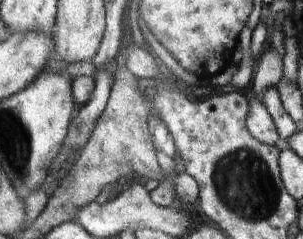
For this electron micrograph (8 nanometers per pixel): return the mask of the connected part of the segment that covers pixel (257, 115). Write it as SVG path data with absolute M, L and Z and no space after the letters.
M254 97L249 102L250 116L247 124L250 133L258 138L259 142L267 143L269 146L279 146L279 150L287 149L286 143L279 138L273 119L269 116L263 101Z

